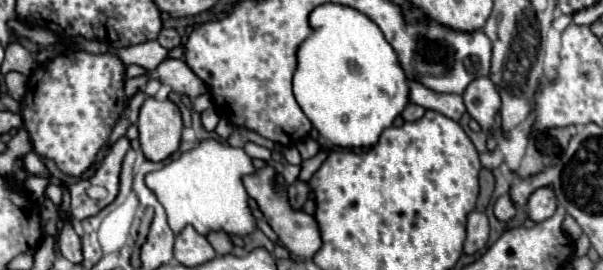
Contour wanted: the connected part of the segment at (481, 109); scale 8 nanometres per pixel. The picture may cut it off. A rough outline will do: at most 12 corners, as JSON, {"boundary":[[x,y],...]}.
{"boundary":[[478,77],[464,91],[470,117],[488,131],[500,109],[490,77]]}

